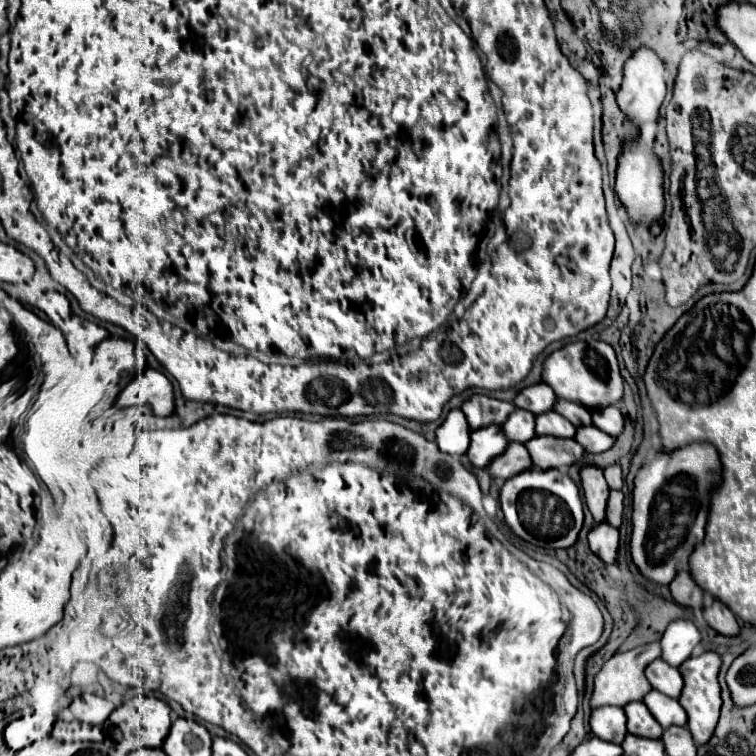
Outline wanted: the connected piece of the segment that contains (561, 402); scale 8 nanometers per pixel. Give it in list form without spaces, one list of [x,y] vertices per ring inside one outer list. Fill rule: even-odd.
[[[556,399],[554,407],[552,407],[556,413],[560,413],[562,417],[566,417],[572,425],[580,427],[580,425],[590,425],[590,411],[588,407],[582,407],[578,403],[572,403],[572,401],[566,401],[566,399]]]

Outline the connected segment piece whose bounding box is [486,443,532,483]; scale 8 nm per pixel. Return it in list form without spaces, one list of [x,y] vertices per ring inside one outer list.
[[[510,443],[502,455],[490,461],[486,471],[490,473],[490,477],[502,483],[530,467],[532,467],[532,461],[530,461],[530,455],[526,453],[526,447],[522,443]]]

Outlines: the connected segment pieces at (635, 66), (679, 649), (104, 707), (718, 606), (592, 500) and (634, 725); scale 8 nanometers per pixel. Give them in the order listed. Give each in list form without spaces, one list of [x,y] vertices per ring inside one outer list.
[[[640,45],[632,57],[624,65],[624,81],[618,91],[618,105],[620,109],[636,123],[644,125],[646,121],[658,119],[658,109],[666,97],[666,67],[662,59],[646,45]]]
[[[682,619],[672,621],[660,641],[662,659],[666,659],[666,663],[672,667],[680,667],[692,655],[698,643],[700,643],[700,633],[692,621],[682,621]]]
[[[84,693],[70,703],[70,711],[72,711],[74,719],[78,719],[78,721],[98,725],[114,711],[114,703],[110,703],[98,695],[92,695],[92,693]]]
[[[712,601],[708,607],[704,607],[704,617],[708,625],[726,637],[740,635],[740,625],[736,621],[736,615],[720,601]]]
[[[584,465],[580,469],[580,481],[584,489],[584,499],[594,515],[594,521],[600,523],[606,517],[606,497],[608,497],[608,485],[604,479],[604,473],[596,465]]]
[[[634,701],[624,707],[626,717],[628,717],[628,733],[638,735],[638,737],[650,737],[650,739],[660,739],[664,729],[658,725],[658,721],[652,717],[652,713],[646,709],[644,703]]]

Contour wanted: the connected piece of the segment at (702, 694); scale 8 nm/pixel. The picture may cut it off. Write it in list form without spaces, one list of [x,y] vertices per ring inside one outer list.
[[[708,651],[702,653],[698,657],[690,657],[690,661],[686,661],[686,665],[680,667],[680,673],[684,677],[684,689],[680,693],[680,705],[686,709],[688,713],[688,729],[696,741],[696,745],[706,745],[716,729],[718,717],[720,717],[720,685],[718,685],[718,671],[720,671],[722,659],[720,655]]]

